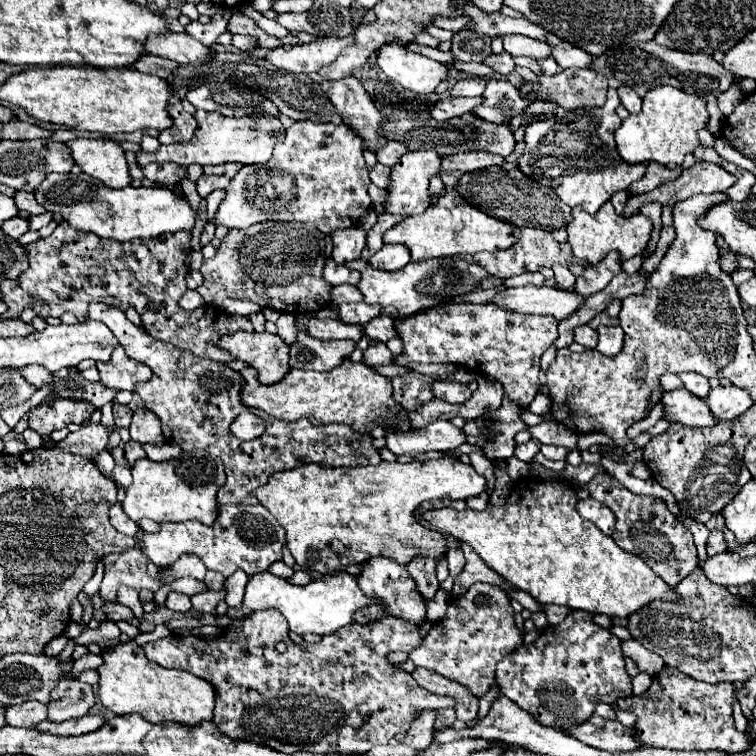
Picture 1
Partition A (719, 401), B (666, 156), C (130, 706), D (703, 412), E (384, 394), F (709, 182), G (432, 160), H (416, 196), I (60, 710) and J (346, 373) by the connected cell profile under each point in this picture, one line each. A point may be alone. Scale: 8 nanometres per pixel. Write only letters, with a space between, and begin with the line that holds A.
A
B
C
D
E J
F
G H
I

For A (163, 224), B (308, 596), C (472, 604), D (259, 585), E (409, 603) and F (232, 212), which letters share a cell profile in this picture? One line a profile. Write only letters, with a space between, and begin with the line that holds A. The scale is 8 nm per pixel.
A
B D
C
E
F

